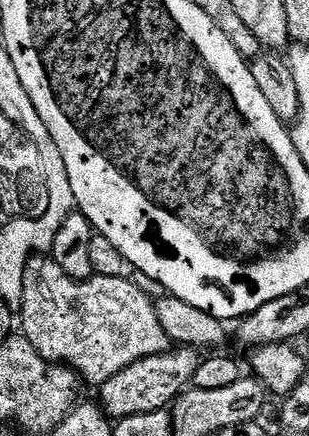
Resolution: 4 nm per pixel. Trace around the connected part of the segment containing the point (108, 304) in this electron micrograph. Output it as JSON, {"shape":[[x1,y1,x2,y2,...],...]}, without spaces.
{"shape":[[33,256,27,261,23,277,22,333,47,362,70,366,84,383,92,382,95,388,102,387,103,383,109,380,109,376,117,376,117,372,129,368,129,364,154,354,163,354,169,349,169,339,155,311,153,298,141,287,134,286,131,281,130,277,92,276,86,282,78,282,73,276,69,276,54,258]]}

